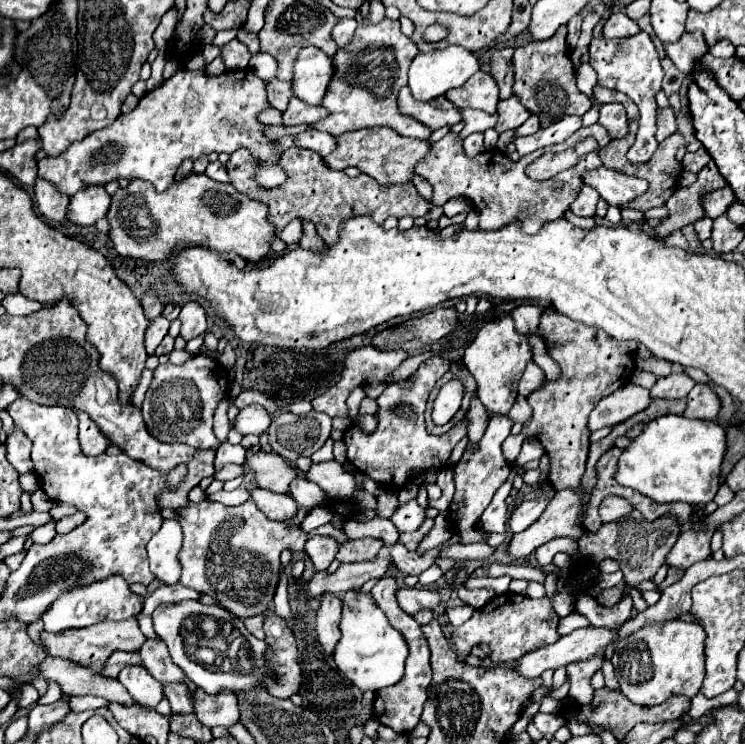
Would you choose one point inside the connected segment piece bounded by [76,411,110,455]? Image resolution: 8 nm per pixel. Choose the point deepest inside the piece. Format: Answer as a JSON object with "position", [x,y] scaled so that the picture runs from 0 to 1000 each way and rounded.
{"position":[123,593]}

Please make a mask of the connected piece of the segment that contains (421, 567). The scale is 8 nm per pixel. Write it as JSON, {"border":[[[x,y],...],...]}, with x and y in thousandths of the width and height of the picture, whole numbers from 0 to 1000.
{"border":[[[529,730],[523,733],[523,746],[532,757],[532,762],[537,767],[542,767],[545,773],[564,773],[566,767],[572,767],[583,754],[585,749],[591,746],[591,738],[593,738],[595,730],[572,741],[572,743],[561,743],[561,741],[548,741],[540,730]]]}

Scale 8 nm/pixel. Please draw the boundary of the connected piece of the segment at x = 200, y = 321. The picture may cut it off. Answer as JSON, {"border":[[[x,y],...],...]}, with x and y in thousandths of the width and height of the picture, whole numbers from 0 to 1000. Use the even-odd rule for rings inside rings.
{"border":[[[255,405],[244,413],[242,418],[242,431],[244,431],[244,440],[242,440],[242,450],[247,453],[247,458],[255,458],[266,450],[271,450],[277,445],[277,423],[274,423],[274,415]]]}

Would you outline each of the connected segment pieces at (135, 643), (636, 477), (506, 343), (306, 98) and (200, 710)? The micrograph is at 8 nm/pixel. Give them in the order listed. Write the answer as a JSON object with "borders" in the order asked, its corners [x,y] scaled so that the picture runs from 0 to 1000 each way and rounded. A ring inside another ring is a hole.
{"borders":[[[[177,829],[177,832],[161,835],[161,837],[129,837],[123,843],[113,843],[113,845],[102,845],[102,848],[81,848],[75,853],[64,853],[62,848],[56,848],[54,862],[62,870],[64,880],[99,888],[110,897],[123,899],[129,907],[137,907],[142,886],[153,875],[185,875],[188,864],[193,864],[193,851],[188,848],[183,829]]],[[[889,558],[867,569],[856,587],[835,606],[824,644],[881,676],[918,673],[945,679],[964,663],[966,625],[974,609],[974,579],[958,566],[929,566],[913,558]]],[[[663,415],[660,421],[655,421],[650,437],[639,448],[636,461],[623,474],[626,496],[644,515],[642,534],[644,534],[647,544],[652,547],[652,552],[679,558],[687,550],[693,531],[695,531],[695,512],[711,485],[714,485],[714,466],[706,453],[693,448],[687,423],[679,418],[671,418],[671,415]],[[636,485],[642,485],[642,488],[636,488]]],[[[424,63],[403,66],[392,98],[395,128],[413,141],[430,141],[440,106],[446,106],[443,77]]],[[[263,926],[258,931],[258,948],[260,958],[274,972],[277,977],[309,977],[322,969],[322,956],[319,956],[319,940],[309,929],[295,929],[290,934],[279,934],[274,926]]]]}

